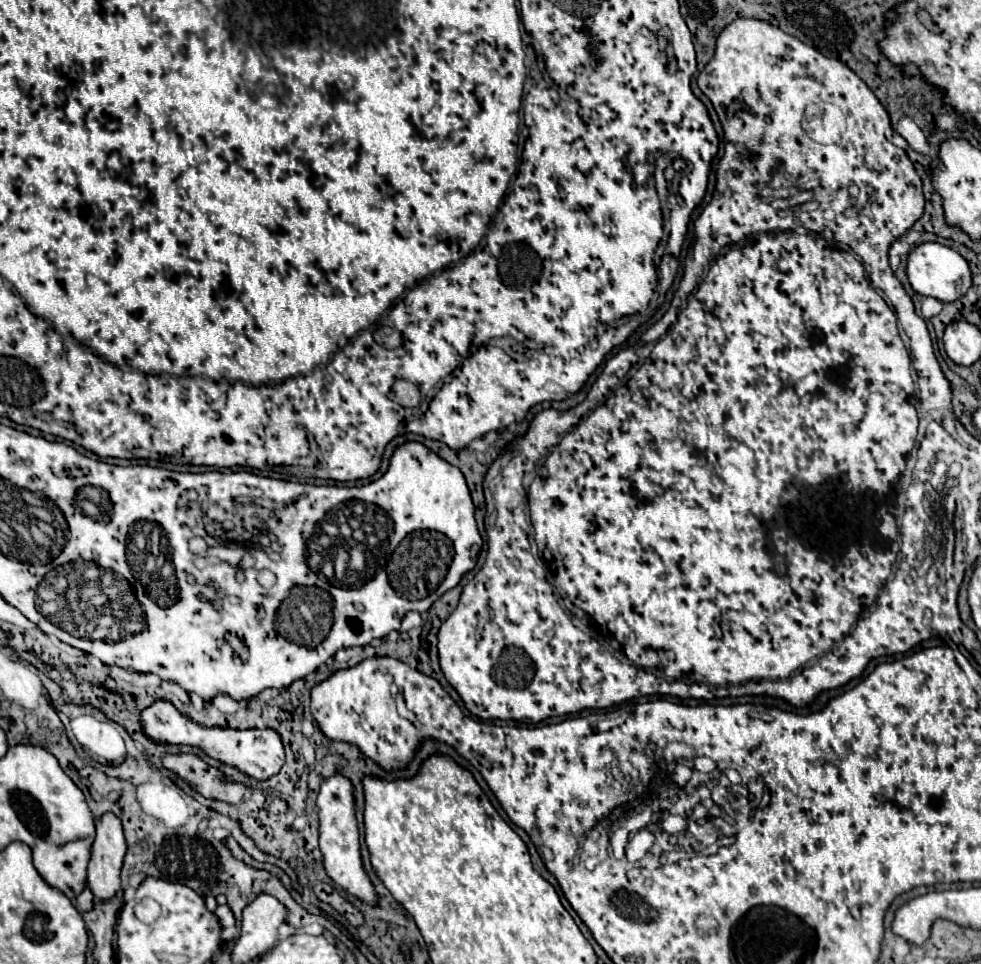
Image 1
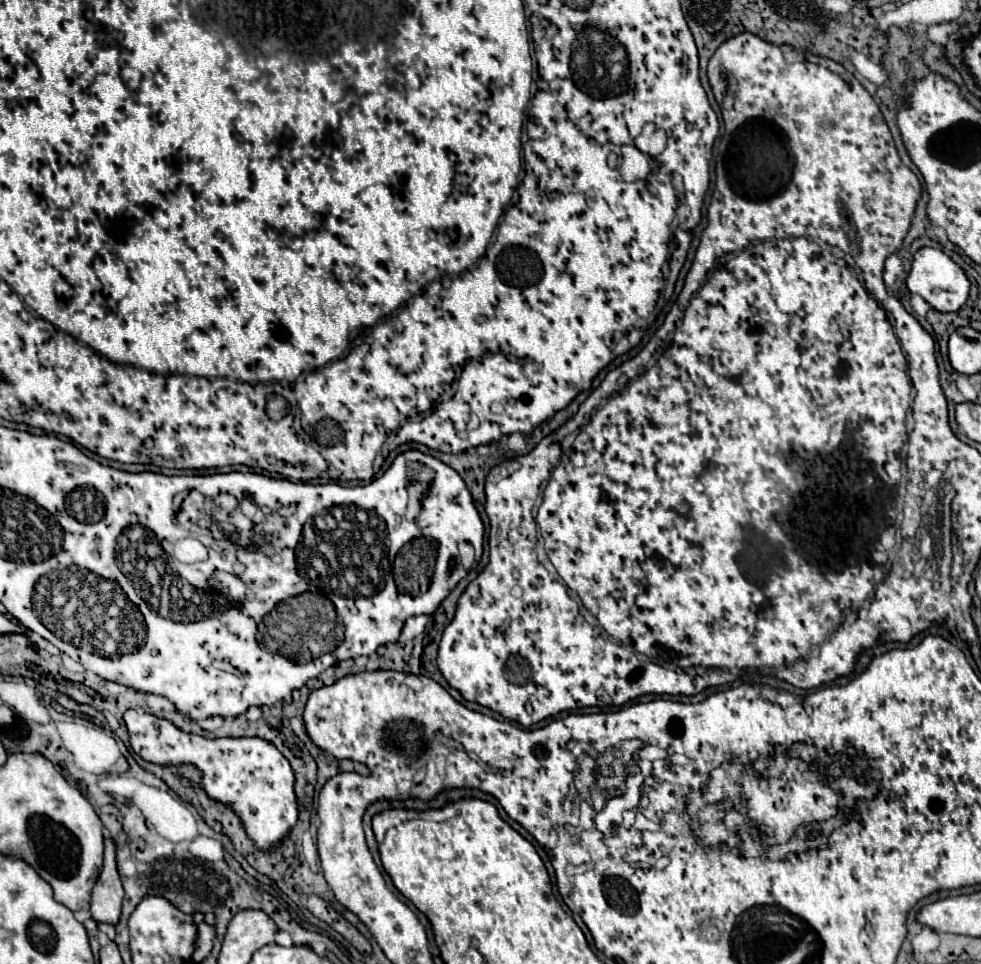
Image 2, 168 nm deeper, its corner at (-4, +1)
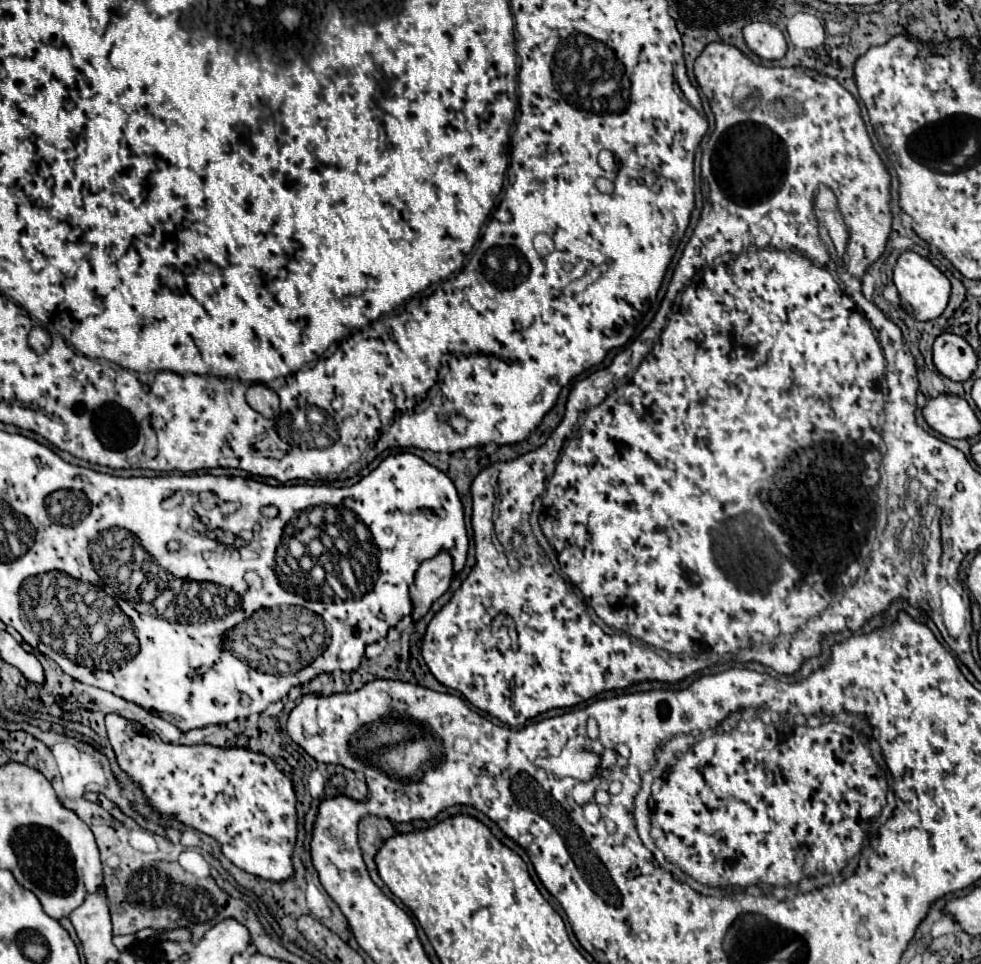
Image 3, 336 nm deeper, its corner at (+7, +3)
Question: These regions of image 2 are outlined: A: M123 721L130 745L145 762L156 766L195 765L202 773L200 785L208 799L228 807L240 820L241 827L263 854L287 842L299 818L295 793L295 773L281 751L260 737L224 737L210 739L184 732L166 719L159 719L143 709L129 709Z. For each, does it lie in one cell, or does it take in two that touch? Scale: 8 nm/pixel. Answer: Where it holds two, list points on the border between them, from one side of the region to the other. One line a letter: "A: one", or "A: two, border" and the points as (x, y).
A: one

